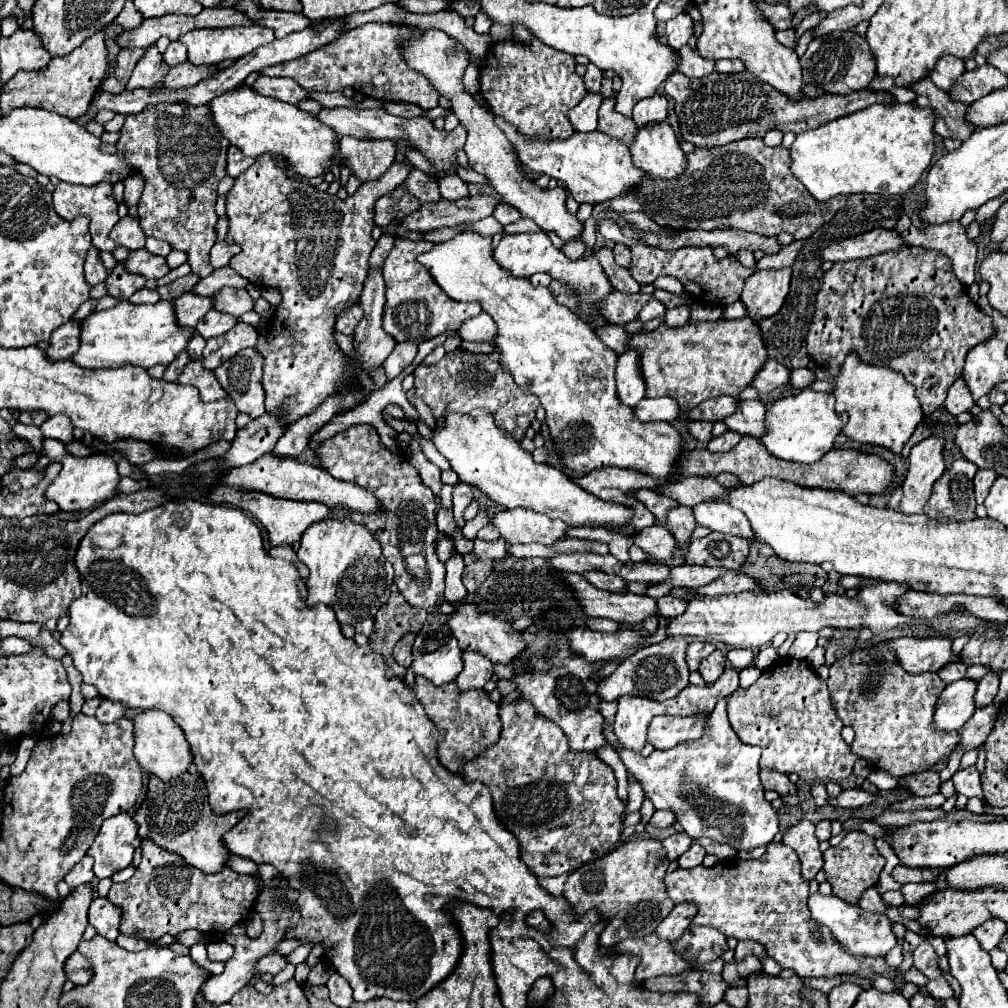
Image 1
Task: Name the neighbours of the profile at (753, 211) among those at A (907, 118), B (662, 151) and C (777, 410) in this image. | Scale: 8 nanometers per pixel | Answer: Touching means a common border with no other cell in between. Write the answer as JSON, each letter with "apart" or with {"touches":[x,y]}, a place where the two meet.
{"A":{"touches":[805,186]},"B":{"touches":[669,178]},"C":"apart"}

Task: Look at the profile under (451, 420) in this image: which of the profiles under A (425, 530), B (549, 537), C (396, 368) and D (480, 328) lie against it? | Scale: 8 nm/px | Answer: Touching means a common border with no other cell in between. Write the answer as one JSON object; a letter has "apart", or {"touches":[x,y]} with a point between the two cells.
{"A":"apart","B":{"touches":[540,513]},"C":"apart","D":"apart"}

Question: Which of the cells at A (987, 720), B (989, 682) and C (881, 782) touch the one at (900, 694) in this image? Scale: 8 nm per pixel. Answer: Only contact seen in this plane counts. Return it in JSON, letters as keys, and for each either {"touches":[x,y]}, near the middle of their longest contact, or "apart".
{"A":{"touches":[960,738]},"B":"apart","C":{"touches":[886,770]}}

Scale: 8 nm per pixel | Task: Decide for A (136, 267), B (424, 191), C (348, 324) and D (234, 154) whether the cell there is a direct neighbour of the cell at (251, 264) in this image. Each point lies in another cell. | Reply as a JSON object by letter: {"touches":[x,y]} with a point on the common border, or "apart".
{"A":"apart","B":{"touches":[408,174]},"C":{"touches":[339,315]},"D":{"touches":[246,168]}}

